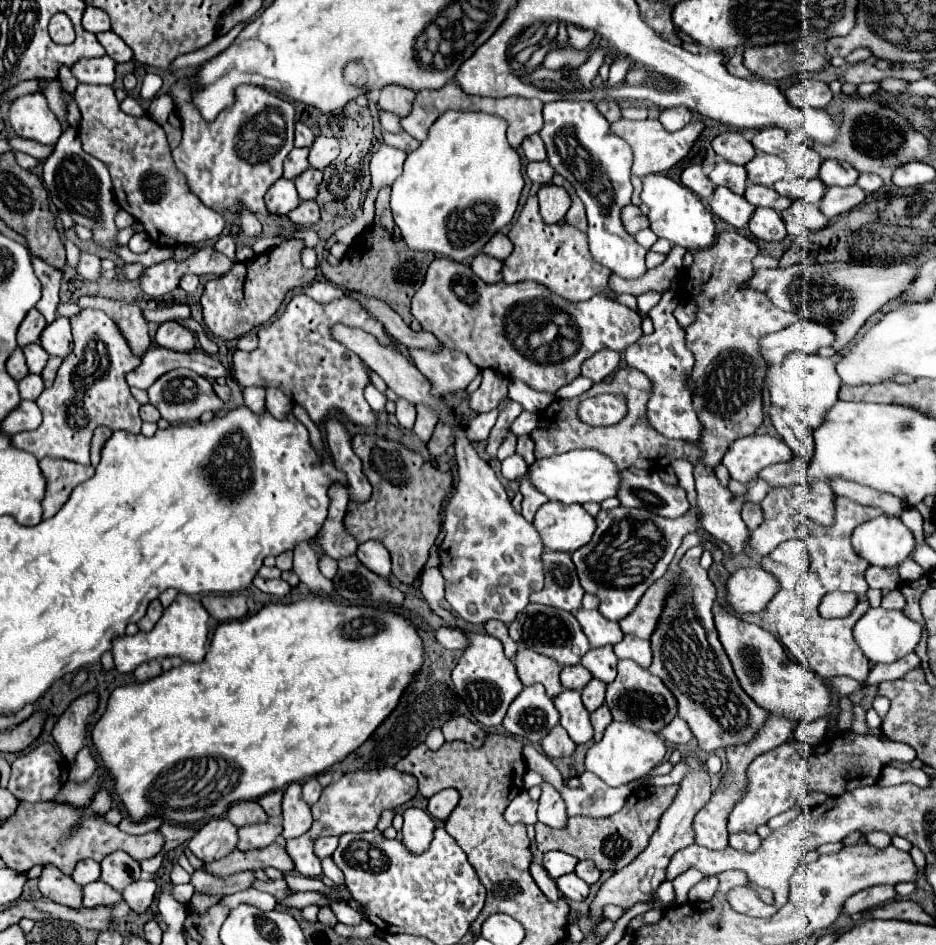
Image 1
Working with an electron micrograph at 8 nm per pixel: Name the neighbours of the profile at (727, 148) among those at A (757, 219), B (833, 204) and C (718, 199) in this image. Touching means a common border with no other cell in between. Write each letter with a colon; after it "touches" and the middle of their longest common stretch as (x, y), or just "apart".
A: apart
B: apart
C: apart

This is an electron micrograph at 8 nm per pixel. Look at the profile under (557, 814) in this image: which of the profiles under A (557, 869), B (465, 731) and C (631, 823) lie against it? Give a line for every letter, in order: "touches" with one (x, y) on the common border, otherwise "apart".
A: apart
B: apart
C: touches (553, 827)

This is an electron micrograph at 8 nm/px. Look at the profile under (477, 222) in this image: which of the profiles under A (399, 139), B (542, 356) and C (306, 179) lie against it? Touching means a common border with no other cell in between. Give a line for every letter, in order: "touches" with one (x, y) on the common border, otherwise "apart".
A: touches (414, 149)
B: touches (452, 259)
C: apart

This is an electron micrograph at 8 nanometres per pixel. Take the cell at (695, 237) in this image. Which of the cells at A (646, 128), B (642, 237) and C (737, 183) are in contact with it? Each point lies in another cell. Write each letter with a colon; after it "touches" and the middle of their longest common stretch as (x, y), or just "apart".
A: touches (654, 173)
B: touches (653, 232)
C: apart

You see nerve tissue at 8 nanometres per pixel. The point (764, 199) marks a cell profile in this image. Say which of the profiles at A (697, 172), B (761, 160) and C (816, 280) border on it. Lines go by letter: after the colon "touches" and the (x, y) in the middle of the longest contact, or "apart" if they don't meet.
A: apart
B: touches (760, 184)
C: apart

